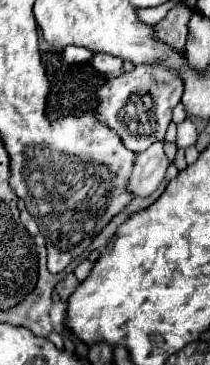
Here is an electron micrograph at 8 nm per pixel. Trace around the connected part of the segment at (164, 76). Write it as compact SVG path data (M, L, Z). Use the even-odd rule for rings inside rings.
M139 64L131 72L105 80L97 90L97 110L95 116L107 128L115 130L123 144L133 152L147 150L153 142L165 140L167 126L171 124L171 112L181 102L183 96L183 78L163 64Z

